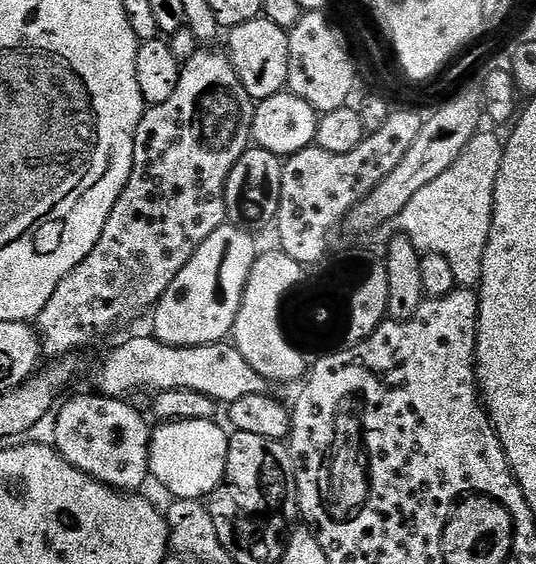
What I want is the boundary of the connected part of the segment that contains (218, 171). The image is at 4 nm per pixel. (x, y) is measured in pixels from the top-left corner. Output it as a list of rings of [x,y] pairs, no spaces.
[[[199,50],[191,60],[182,64],[180,82],[172,98],[163,104],[147,107],[140,126],[134,135],[134,161],[128,186],[120,194],[108,222],[104,222],[104,234],[100,242],[56,286],[56,294],[48,298],[48,306],[38,315],[36,331],[41,337],[42,350],[47,357],[61,358],[78,350],[81,344],[93,336],[102,336],[109,328],[125,322],[129,316],[138,316],[142,311],[153,309],[158,299],[172,286],[172,278],[188,266],[188,258],[220,227],[226,219],[226,183],[232,166],[251,147],[252,118],[256,102],[240,86],[236,70],[225,51]]]

